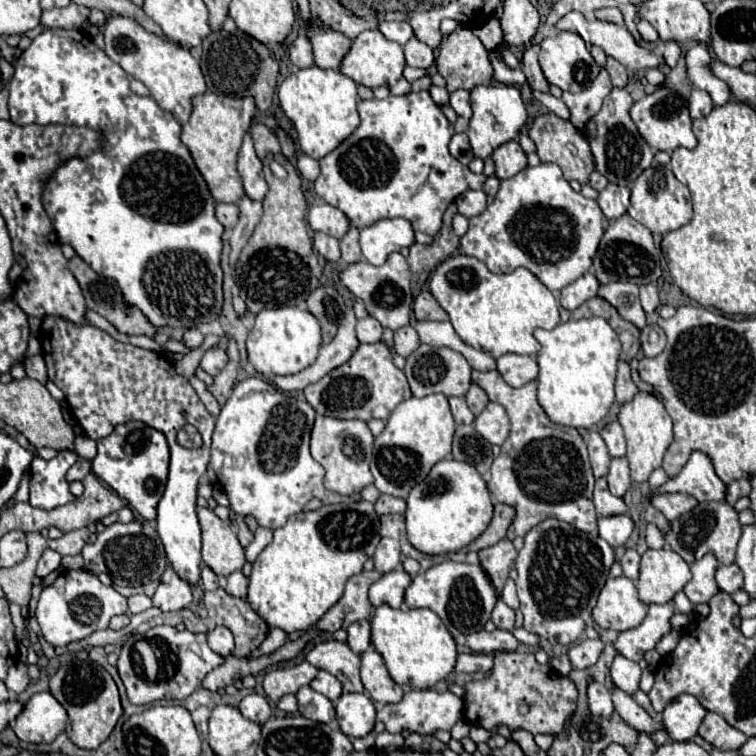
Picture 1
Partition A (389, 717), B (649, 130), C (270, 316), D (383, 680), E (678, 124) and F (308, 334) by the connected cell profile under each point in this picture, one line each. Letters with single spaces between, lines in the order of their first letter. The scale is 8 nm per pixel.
A
B E
C F
D

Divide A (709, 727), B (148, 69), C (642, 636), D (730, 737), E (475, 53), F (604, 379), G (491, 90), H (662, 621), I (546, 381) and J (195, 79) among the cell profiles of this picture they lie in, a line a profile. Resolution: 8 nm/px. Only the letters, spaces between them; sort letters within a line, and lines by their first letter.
A D
B J
C H
E
F I
G

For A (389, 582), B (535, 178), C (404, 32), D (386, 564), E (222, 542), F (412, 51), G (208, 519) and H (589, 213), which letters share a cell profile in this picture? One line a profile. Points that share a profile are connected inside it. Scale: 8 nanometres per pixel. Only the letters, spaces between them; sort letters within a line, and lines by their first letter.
A
B H
C
D
E G
F

